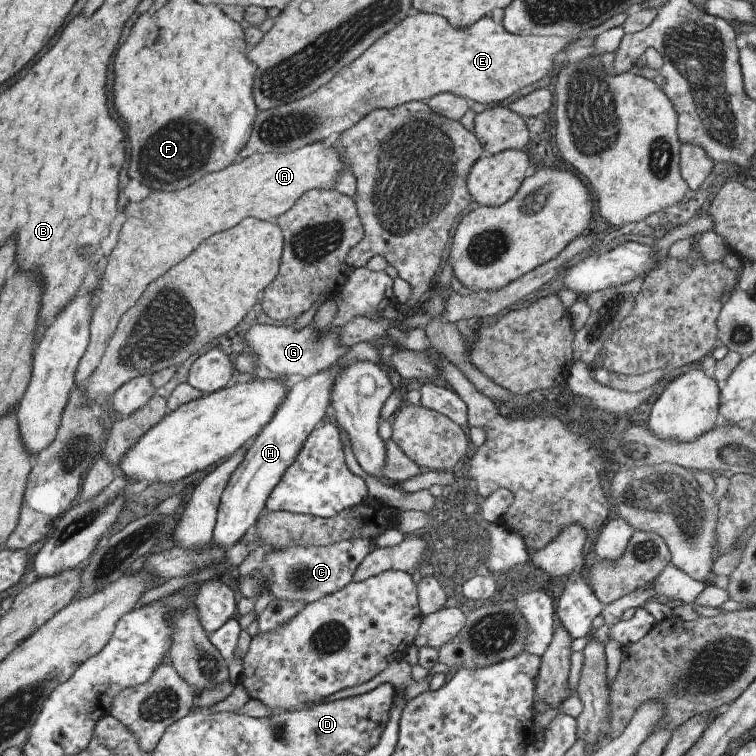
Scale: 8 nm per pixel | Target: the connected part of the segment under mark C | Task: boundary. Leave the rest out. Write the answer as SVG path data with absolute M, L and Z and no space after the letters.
M353 539L324 547L291 547L267 549L261 570L241 578L241 592L247 598L261 595L260 579L268 579L268 588L274 599L303 601L306 604L321 600L324 596L339 592L352 582L356 568L374 550L374 542Z

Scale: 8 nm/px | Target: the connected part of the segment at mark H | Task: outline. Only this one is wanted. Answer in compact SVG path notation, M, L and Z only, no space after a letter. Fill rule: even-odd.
M363 341L350 346L345 355L325 370L306 377L294 385L287 393L285 400L272 416L270 423L262 428L255 439L248 444L243 462L232 474L221 497L217 513L217 522L213 529L211 542L220 549L229 550L244 536L250 526L254 526L258 518L266 511L265 503L272 490L281 482L284 472L300 453L304 442L316 429L330 405L331 393L339 373L349 368L355 361L369 361L381 364L383 346L374 341Z

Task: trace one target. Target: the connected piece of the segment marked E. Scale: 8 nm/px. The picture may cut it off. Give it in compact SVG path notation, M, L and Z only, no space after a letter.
M419 13L402 20L382 40L378 40L355 62L348 64L328 84L305 98L273 110L258 112L258 118L245 148L237 160L257 153L276 153L303 148L315 141L324 141L336 132L353 128L364 116L377 109L394 109L408 102L424 101L439 93L451 93L481 104L494 104L518 94L520 90L536 84L554 69L554 56L564 51L575 40L572 37L543 35L514 35L497 24L490 15L480 18L468 27L454 27L437 13Z

